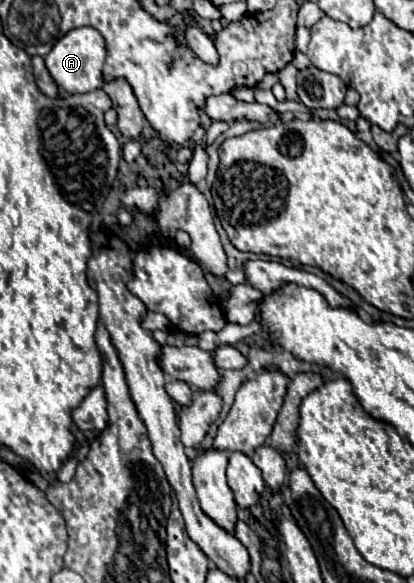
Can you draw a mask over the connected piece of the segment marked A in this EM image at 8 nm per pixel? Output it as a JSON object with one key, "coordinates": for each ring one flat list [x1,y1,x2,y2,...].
{"coordinates":[[74,28,64,38,60,38,50,54,44,58,46,68,52,76,52,80,64,88,68,94,84,94,90,90,96,90,104,84,102,80,102,66,106,58,106,42,104,36,94,28]]}

